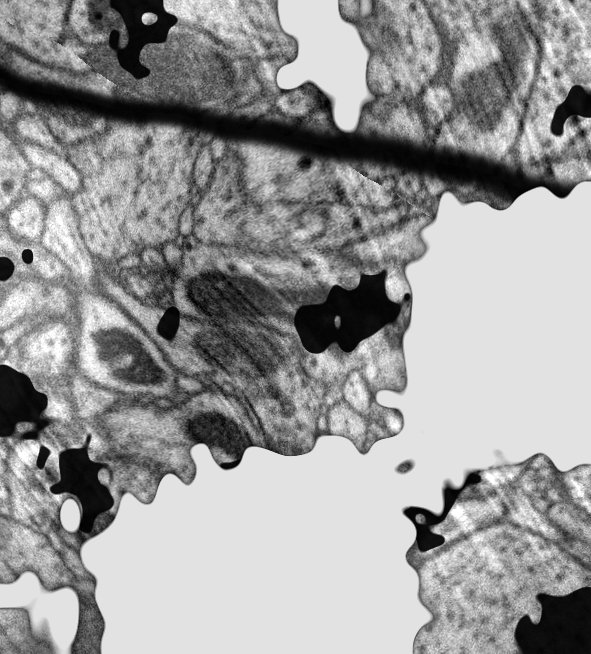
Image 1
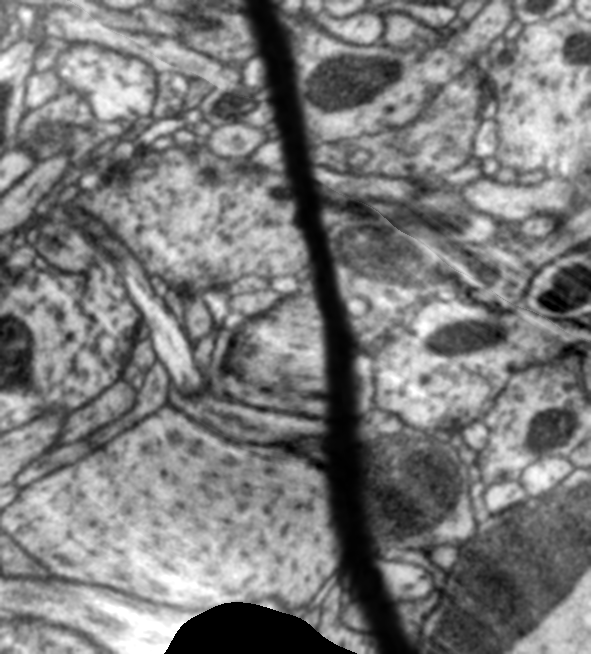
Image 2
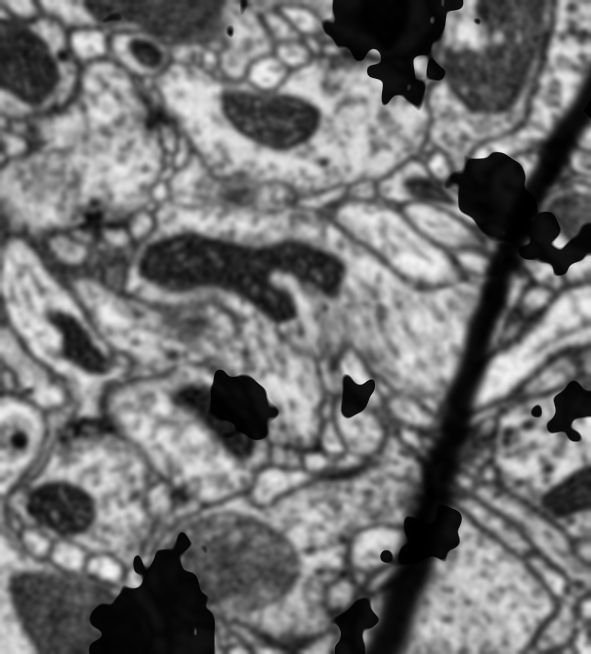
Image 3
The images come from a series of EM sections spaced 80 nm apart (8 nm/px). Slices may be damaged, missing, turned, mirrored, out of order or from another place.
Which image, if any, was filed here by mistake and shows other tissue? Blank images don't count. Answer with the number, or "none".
none

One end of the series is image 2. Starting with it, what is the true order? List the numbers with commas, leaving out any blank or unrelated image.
2, 1, 3

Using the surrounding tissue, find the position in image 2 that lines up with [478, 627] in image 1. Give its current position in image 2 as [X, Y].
[225, 533]

